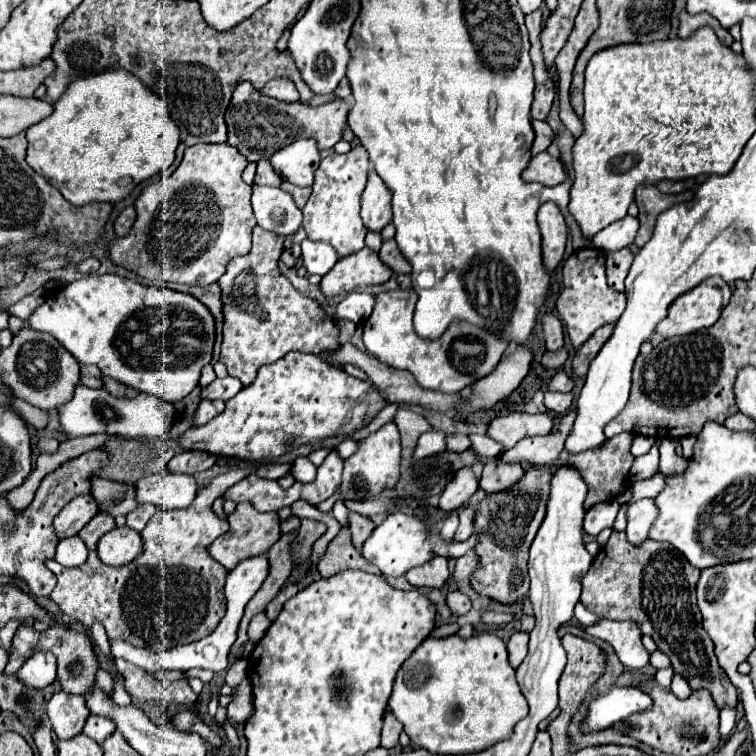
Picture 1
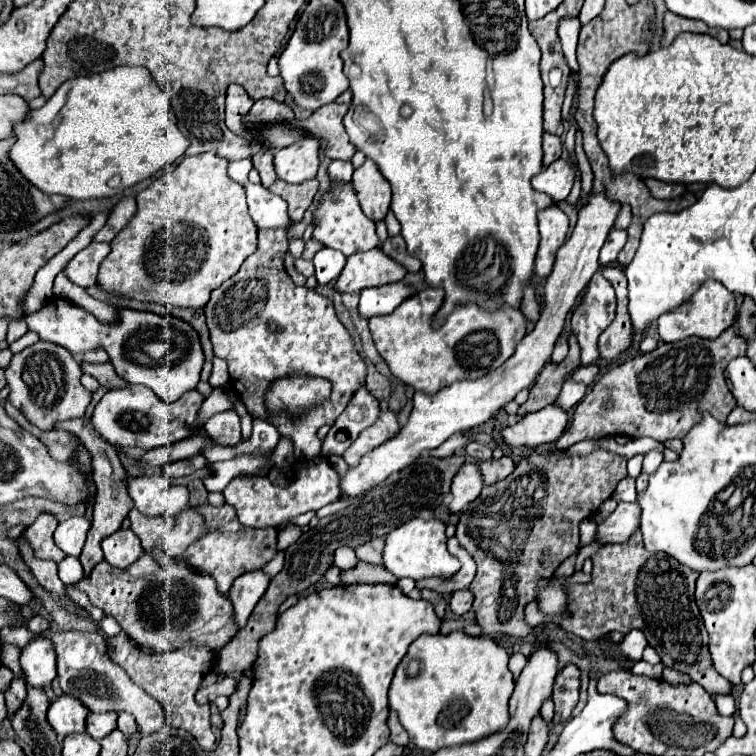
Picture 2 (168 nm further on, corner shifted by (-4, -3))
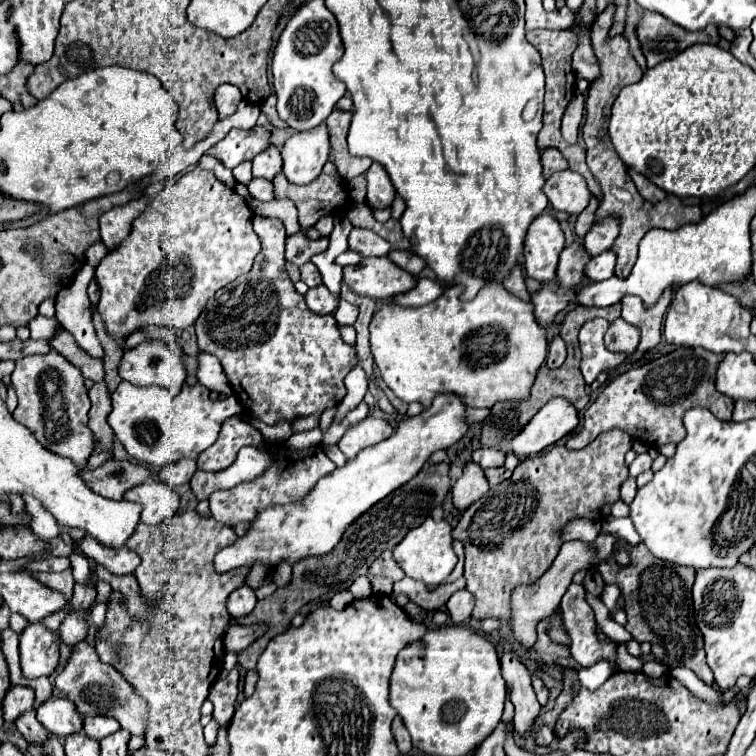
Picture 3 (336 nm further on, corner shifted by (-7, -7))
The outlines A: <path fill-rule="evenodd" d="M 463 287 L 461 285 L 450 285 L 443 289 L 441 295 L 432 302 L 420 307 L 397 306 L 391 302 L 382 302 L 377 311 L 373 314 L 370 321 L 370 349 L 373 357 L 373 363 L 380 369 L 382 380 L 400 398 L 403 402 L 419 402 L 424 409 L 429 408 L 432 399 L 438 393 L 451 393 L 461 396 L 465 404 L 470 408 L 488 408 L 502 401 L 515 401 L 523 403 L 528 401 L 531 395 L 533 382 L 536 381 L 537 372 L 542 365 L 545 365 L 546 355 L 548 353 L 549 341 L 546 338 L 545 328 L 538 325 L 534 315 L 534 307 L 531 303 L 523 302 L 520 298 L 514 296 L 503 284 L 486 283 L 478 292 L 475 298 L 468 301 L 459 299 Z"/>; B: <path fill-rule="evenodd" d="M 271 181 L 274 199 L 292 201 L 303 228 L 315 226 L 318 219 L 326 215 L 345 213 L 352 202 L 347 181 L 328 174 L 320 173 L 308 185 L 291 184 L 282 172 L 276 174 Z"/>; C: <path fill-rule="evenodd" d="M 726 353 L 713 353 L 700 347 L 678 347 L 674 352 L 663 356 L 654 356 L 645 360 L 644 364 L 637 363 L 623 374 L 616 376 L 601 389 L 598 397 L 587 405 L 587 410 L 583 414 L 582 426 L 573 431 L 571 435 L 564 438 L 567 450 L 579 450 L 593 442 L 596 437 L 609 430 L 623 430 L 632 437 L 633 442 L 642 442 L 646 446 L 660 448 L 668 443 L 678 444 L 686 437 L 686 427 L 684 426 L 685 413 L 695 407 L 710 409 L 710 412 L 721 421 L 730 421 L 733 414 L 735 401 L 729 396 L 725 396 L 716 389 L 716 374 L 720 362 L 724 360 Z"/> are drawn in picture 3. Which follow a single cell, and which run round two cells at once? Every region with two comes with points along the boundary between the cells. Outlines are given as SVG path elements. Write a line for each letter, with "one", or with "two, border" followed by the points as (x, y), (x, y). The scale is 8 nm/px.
A: one
B: one
C: one

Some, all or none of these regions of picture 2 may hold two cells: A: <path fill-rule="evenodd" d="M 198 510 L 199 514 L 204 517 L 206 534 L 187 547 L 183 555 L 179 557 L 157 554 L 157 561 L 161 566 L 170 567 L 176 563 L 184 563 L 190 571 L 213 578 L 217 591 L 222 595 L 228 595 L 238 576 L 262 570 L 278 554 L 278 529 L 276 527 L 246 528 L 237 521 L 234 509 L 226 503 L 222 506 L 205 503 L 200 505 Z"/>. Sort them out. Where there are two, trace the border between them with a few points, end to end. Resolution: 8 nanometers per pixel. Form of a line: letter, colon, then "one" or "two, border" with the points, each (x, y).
A: one

